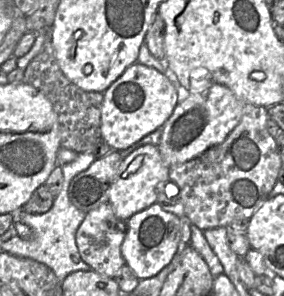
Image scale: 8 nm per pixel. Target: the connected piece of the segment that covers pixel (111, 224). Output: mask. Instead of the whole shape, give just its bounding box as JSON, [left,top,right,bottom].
[76,203,126,278]

